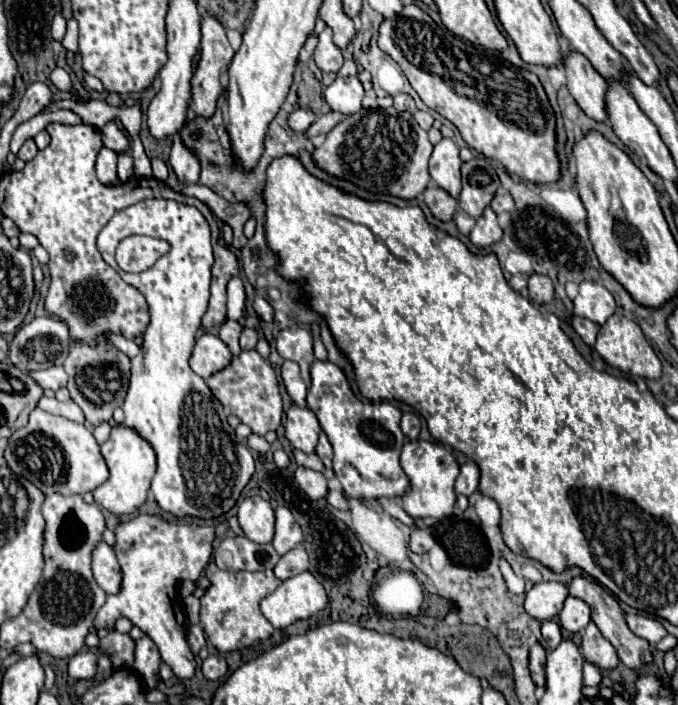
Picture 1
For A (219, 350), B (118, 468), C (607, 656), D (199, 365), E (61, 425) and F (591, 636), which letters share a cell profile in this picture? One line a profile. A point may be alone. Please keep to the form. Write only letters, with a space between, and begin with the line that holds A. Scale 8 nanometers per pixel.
A D
B
C F
E

